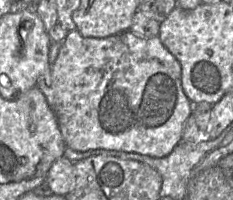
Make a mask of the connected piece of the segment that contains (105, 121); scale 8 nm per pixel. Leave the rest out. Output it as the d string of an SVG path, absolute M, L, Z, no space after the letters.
M76 29L68 32L54 64L49 73L44 73L37 83L41 92L54 112L61 135L66 147L85 152L95 149L116 150L147 155L154 158L162 158L169 155L182 140L184 124L192 114L194 104L184 94L181 83L181 65L179 61L162 44L159 36L142 38L136 36L131 30L106 38L83 37Z

